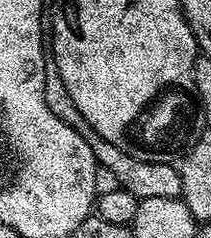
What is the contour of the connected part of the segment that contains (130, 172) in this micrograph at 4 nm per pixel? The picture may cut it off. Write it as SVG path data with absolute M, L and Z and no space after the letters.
M53 57L46 58L45 61L43 97L47 101L47 109L51 109L51 113L55 113L55 117L59 117L59 121L71 125L71 129L75 129L75 133L79 133L79 137L83 137L87 141L87 145L91 145L93 155L97 158L97 166L103 169L111 169L111 173L115 173L115 181L118 187L122 187L124 191L134 195L138 201L147 197L176 199L180 196L181 173L174 164L146 161L135 157L131 153L119 149L119 145L111 145L111 141L99 137L99 133L95 133L95 129L91 129L91 125L83 117L83 113L79 113L79 109L75 109L75 101L71 101L71 97L67 93L67 85L63 85L63 77L59 77L57 60Z

